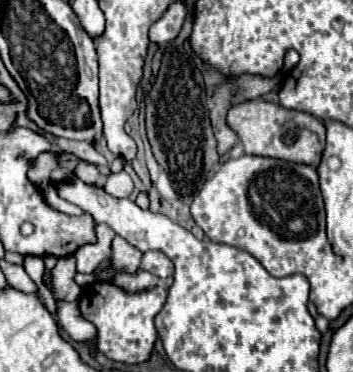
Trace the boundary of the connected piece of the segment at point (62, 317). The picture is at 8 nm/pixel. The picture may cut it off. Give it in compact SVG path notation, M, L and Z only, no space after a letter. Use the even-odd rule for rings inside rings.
M56 300L56 320L58 324L68 332L68 336L76 342L84 342L92 346L92 356L96 356L94 338L96 338L96 326L84 316L80 316L80 306L76 302Z

